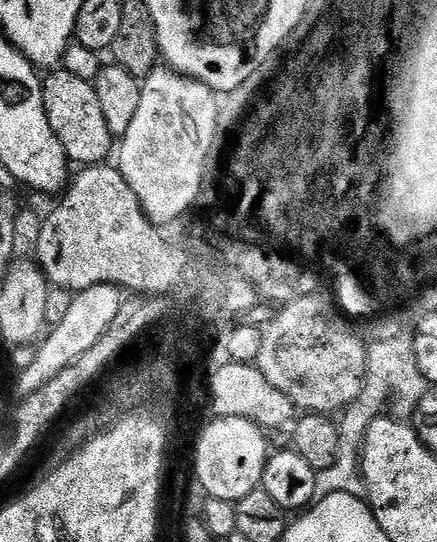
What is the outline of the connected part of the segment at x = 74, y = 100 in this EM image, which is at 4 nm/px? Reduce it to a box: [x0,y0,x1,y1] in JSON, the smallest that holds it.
[42,70,114,166]

